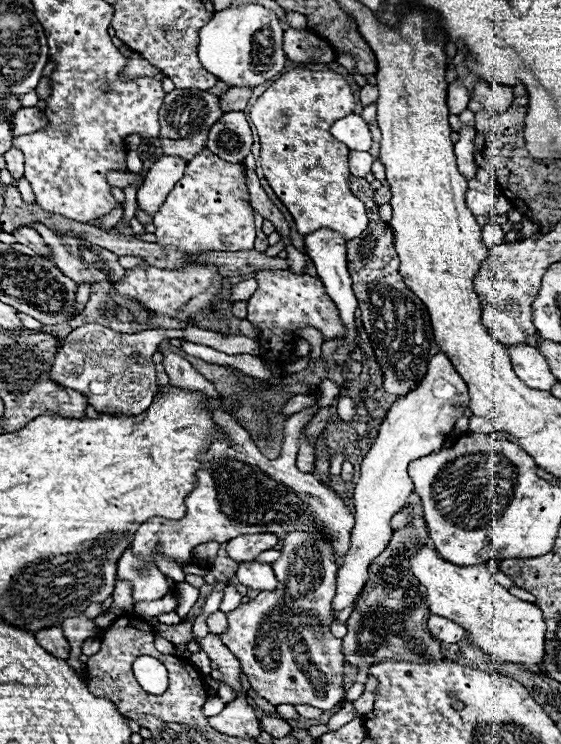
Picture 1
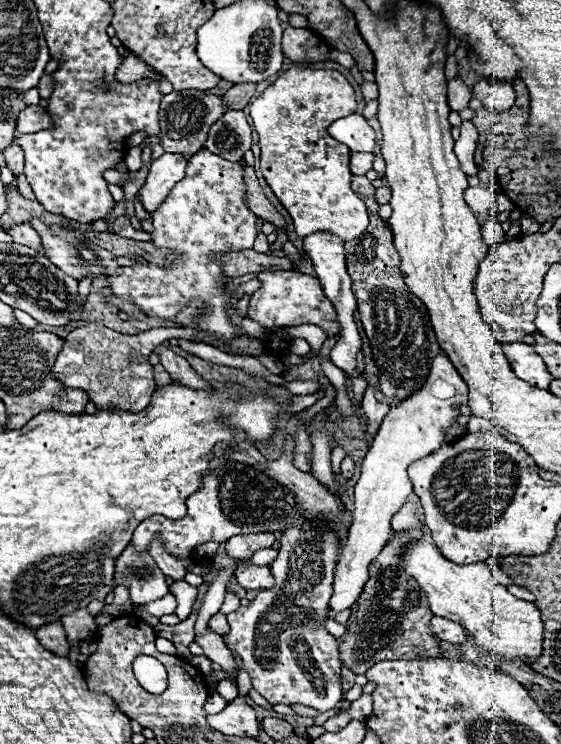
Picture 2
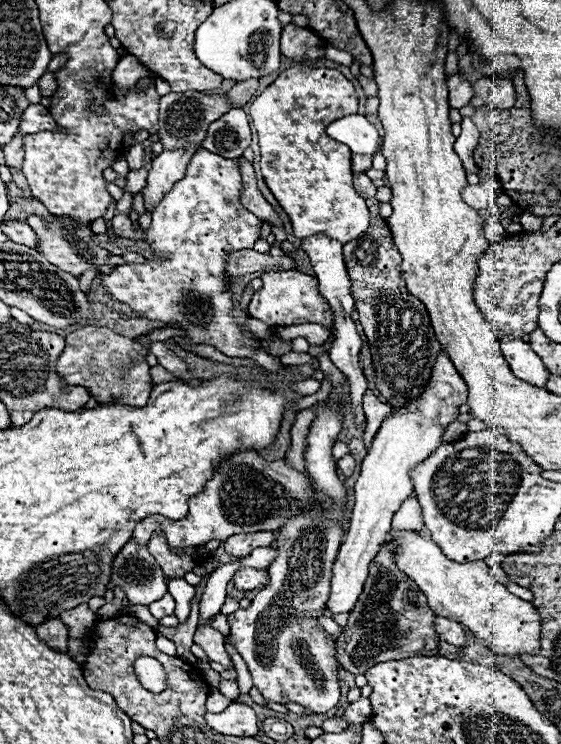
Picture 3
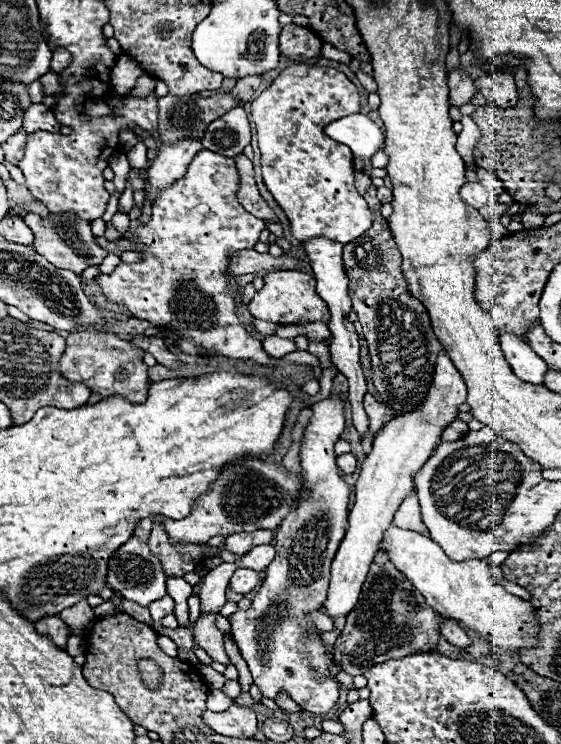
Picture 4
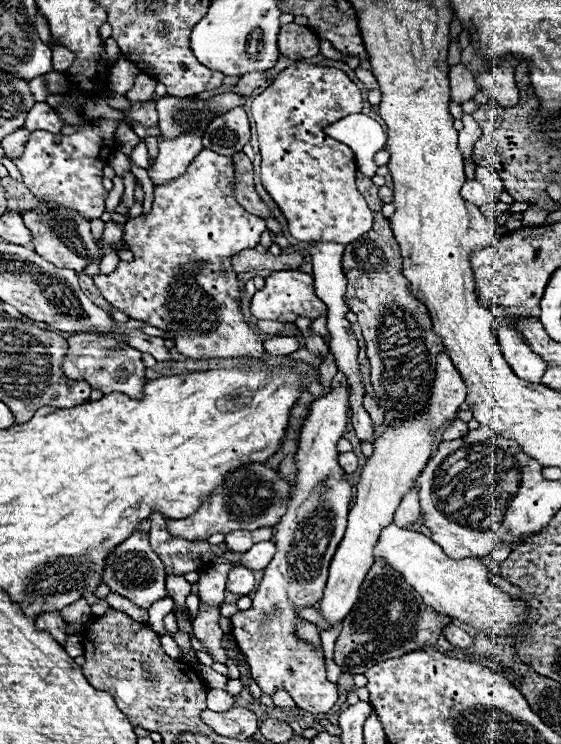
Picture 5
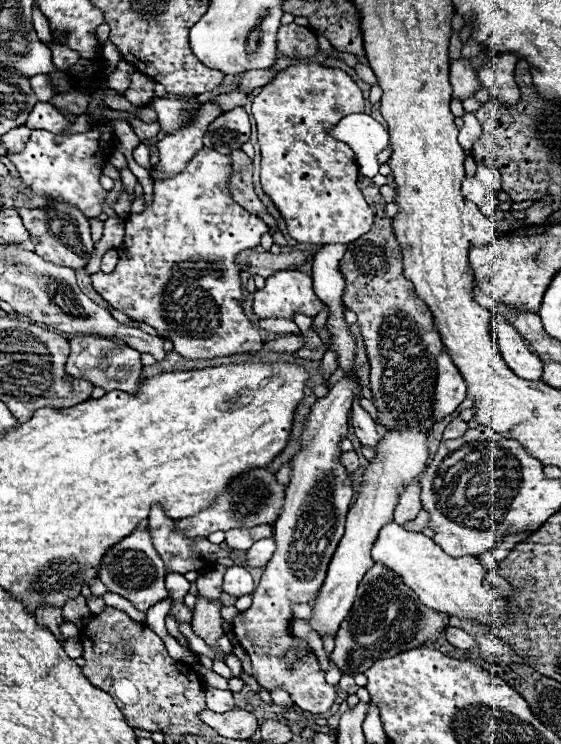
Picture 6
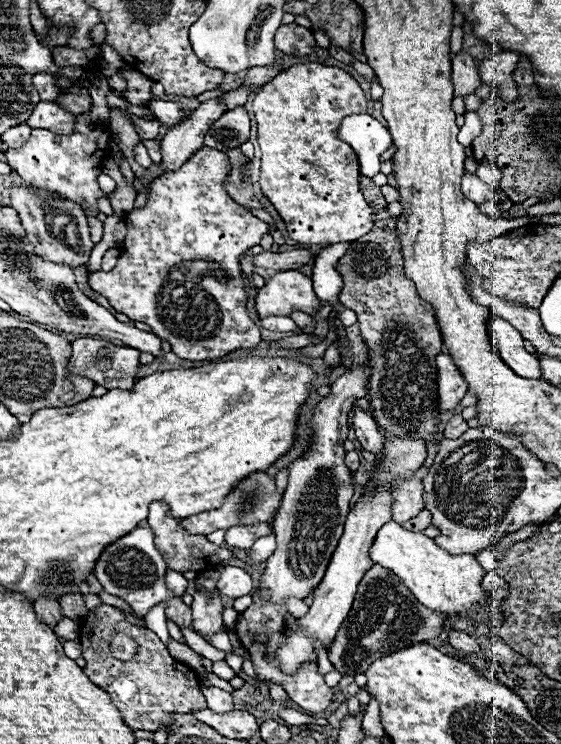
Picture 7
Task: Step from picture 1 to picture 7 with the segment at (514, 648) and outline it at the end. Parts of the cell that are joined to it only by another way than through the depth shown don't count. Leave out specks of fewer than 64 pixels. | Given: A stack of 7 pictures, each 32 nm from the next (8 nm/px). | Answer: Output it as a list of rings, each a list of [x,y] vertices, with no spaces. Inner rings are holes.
[[[394,520],[386,522],[378,530],[370,548],[370,558],[374,564],[380,564],[400,576],[412,594],[430,610],[462,616],[466,610],[480,610],[476,604],[488,600],[488,594],[480,588],[480,580],[486,572],[472,554],[448,554],[426,534],[410,532]]]

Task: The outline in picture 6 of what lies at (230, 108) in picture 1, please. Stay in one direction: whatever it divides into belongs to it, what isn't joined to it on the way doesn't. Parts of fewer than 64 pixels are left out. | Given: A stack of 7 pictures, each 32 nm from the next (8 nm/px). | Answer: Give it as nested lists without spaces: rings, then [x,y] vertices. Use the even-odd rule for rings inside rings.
[[[272,68],[248,70],[248,72],[244,72],[244,76],[242,76],[242,82],[240,82],[238,90],[240,90],[240,88],[244,88],[244,92],[248,92],[248,94],[250,94],[254,88],[266,86],[274,76],[276,76],[276,70],[272,70]]]

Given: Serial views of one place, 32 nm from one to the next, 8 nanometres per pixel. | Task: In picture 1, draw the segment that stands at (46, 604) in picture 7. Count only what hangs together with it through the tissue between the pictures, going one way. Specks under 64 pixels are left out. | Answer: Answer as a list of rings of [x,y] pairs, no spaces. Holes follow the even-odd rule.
[[[60,624],[38,630],[36,632],[36,640],[40,642],[40,646],[46,652],[52,652],[52,656],[60,656],[64,660],[70,656],[70,644],[64,638],[64,632],[62,632],[62,626]]]

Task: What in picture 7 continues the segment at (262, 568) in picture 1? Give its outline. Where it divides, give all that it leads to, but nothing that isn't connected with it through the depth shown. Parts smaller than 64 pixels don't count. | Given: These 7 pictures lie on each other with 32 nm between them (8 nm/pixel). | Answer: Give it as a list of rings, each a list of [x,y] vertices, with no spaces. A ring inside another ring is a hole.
[[[224,566],[218,584],[216,584],[218,592],[230,598],[240,598],[252,592],[252,578],[248,572],[244,572],[242,568],[236,566]]]

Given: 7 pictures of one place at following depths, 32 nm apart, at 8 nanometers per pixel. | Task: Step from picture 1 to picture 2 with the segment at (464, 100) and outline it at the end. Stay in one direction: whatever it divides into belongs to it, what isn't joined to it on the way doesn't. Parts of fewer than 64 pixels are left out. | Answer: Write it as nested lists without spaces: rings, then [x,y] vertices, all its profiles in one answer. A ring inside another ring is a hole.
[[[452,78],[448,82],[448,104],[450,104],[450,110],[454,112],[460,112],[462,108],[468,106],[472,98],[472,88],[466,86],[466,82],[462,78]]]

